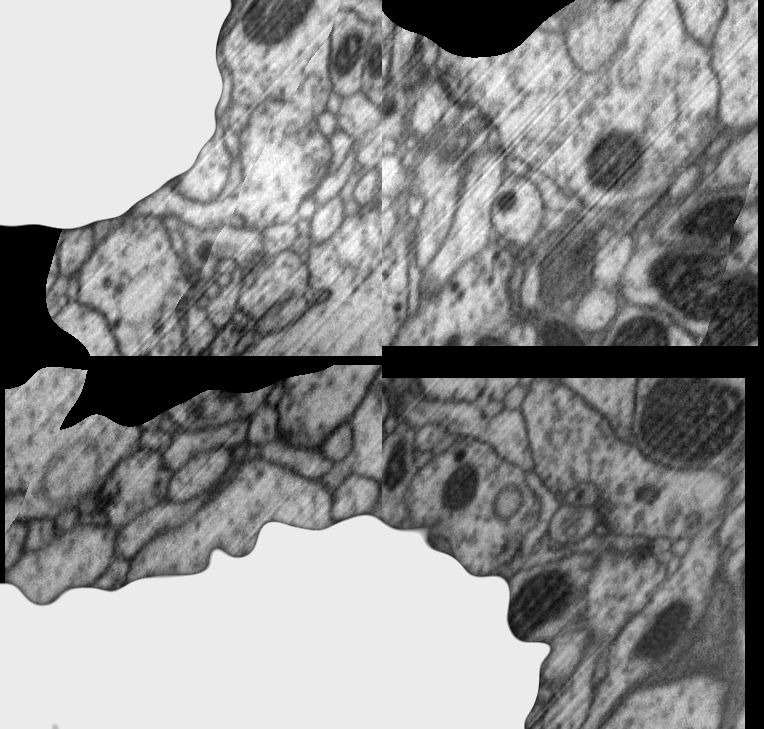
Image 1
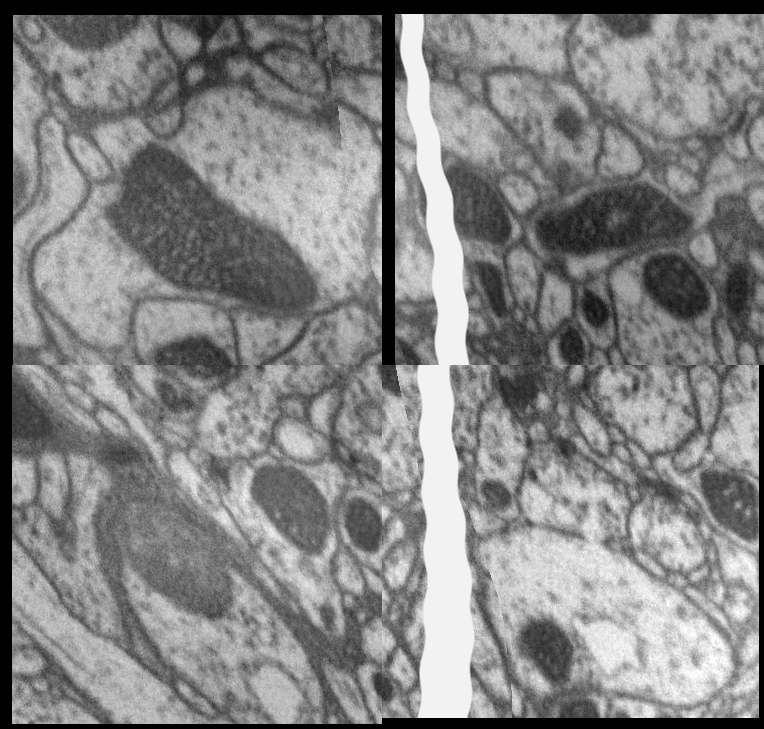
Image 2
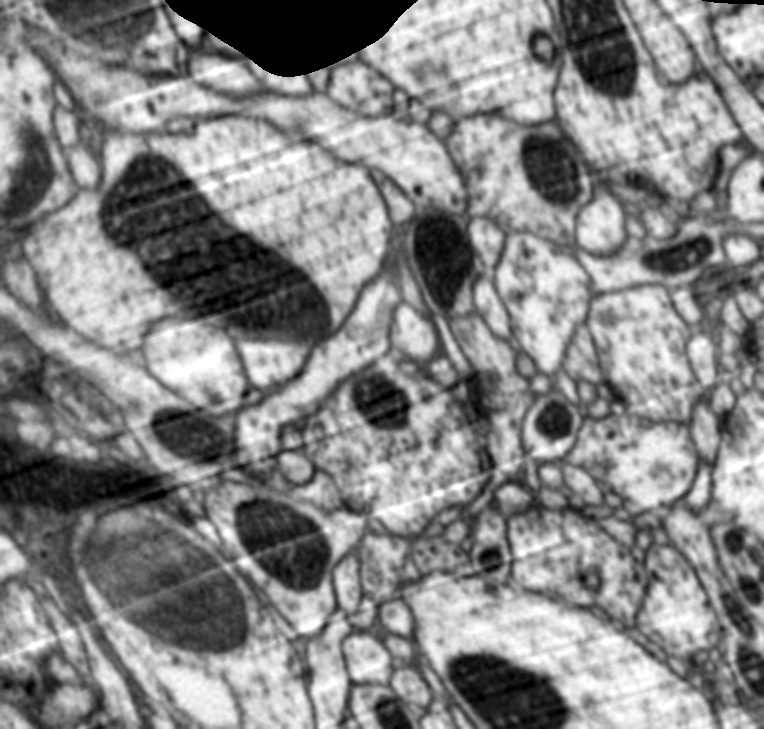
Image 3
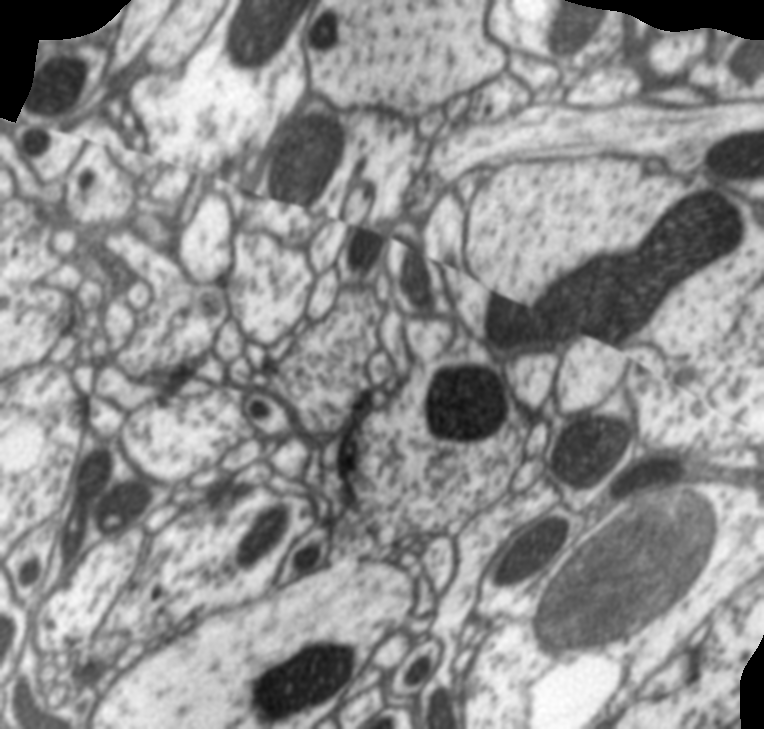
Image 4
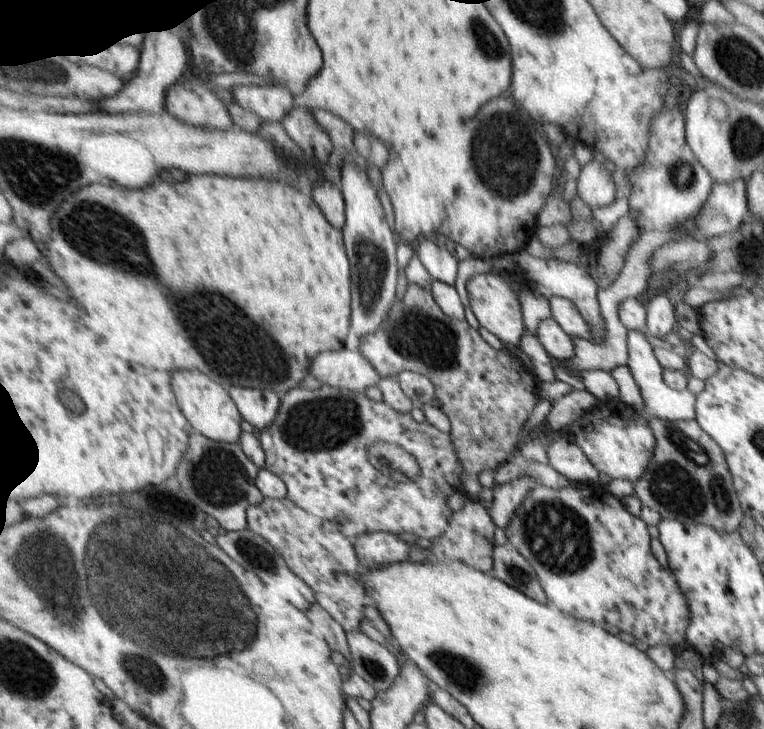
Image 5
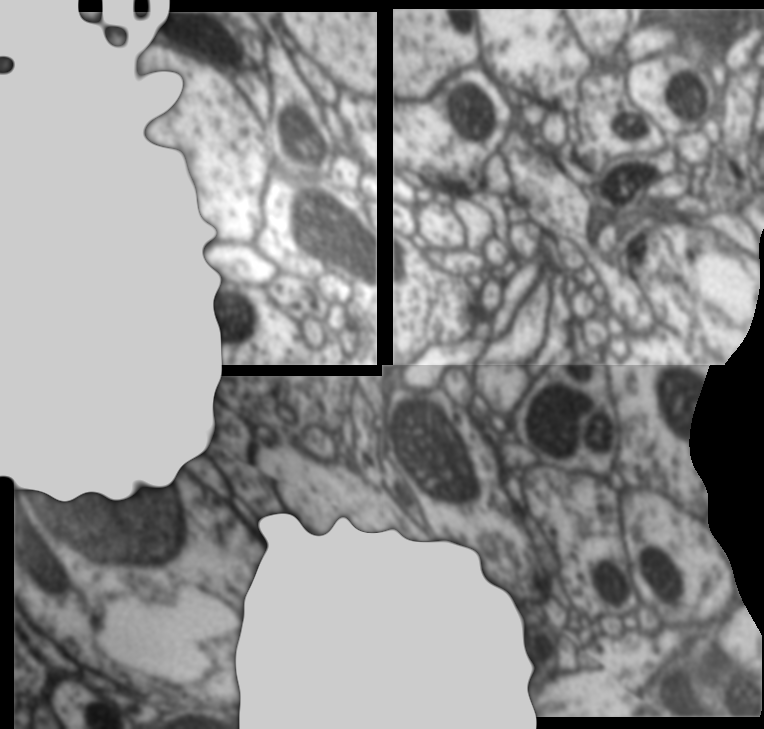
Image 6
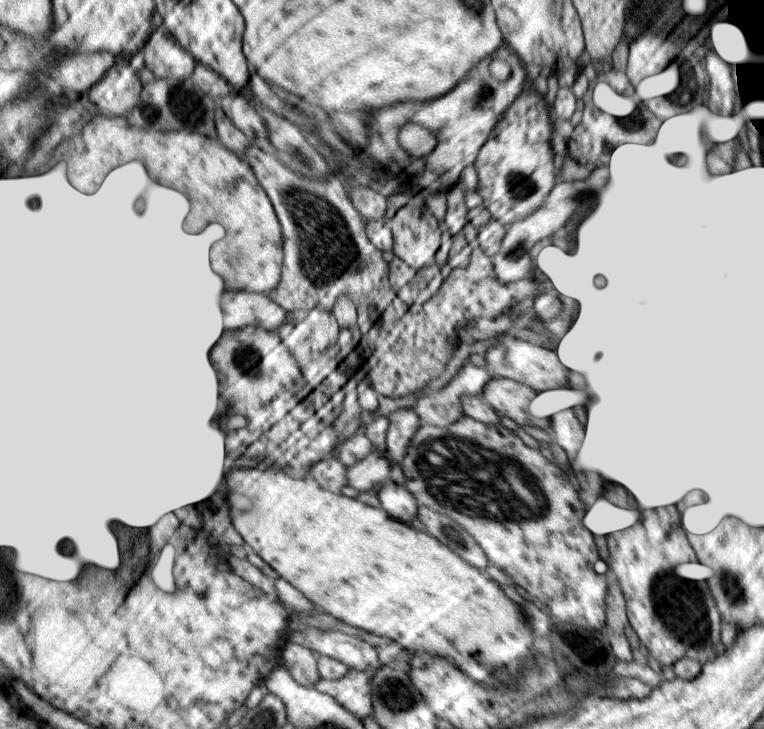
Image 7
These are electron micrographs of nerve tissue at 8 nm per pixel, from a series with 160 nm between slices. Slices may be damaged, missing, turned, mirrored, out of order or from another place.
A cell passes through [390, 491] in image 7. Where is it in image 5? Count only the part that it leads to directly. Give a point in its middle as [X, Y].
[503, 502]

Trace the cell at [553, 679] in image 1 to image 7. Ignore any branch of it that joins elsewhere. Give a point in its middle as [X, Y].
[331, 474]

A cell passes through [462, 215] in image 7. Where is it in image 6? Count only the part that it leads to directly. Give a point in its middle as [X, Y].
[480, 225]

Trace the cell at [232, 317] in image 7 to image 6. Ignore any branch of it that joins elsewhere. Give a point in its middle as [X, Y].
[237, 263]

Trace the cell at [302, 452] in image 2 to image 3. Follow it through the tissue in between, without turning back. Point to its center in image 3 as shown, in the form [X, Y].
[298, 468]

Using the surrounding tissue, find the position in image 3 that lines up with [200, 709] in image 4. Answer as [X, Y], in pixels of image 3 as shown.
[577, 704]

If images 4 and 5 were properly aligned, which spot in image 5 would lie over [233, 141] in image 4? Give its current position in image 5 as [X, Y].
[573, 132]

